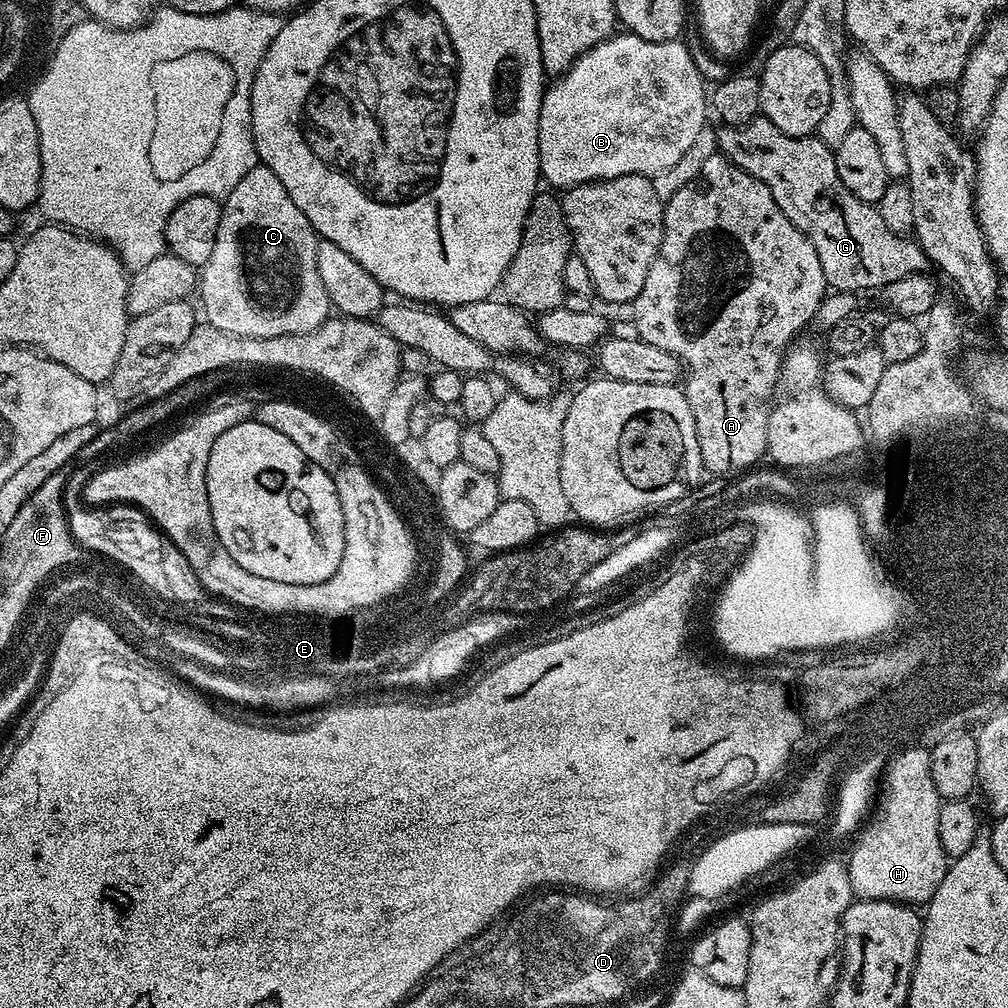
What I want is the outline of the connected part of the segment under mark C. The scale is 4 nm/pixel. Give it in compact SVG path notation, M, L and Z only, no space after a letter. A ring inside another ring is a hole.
M257 166L254 170L250 170L250 174L246 174L246 178L242 178L242 182L238 182L238 186L234 186L234 190L230 190L230 194L224 197L218 222L218 238L214 242L214 254L210 254L210 258L198 272L198 297L200 296L201 304L199 307L202 309L203 319L226 334L245 336L246 338L278 338L279 336L316 331L318 326L322 326L330 318L326 286L322 286L322 278L318 278L317 239L314 226L310 226L306 214L302 214L302 210L298 210L298 206L294 206L294 198L290 198L290 194L286 194L286 186L282 186L282 182L278 182L278 174L274 174L274 170L263 166Z

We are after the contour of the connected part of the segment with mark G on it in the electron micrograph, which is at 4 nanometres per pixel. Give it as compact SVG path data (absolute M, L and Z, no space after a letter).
M764 115L755 116L744 124L724 124L716 136L719 155L726 157L734 166L738 166L746 174L758 178L768 187L774 202L794 222L794 226L814 246L818 254L818 262L822 262L824 283L829 289L837 292L866 293L867 288L883 290L888 284L897 282L910 275L927 273L930 268L928 255L920 249L915 239L907 235L892 232L890 226L882 220L879 207L859 200L838 176L836 153L824 145L815 135L791 136Z

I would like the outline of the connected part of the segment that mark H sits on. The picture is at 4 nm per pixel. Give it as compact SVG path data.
M908 747L910 748L898 753L892 761L887 761L874 811L859 829L855 837L856 845L853 846L852 853L846 856L846 863L853 897L862 900L894 900L898 904L924 906L931 900L934 890L938 890L942 878L947 874L950 858L944 853L942 842L938 840L938 812L942 798L930 774L929 749Z

